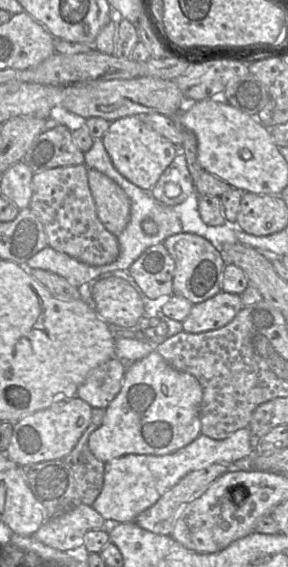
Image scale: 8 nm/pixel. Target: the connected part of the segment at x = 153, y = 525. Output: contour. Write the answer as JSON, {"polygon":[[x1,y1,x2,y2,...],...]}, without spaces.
{"polygon":[[211,464,184,476,159,500,139,514,135,523,141,528,161,535,171,535,185,506,217,478,231,469,232,464]]}

